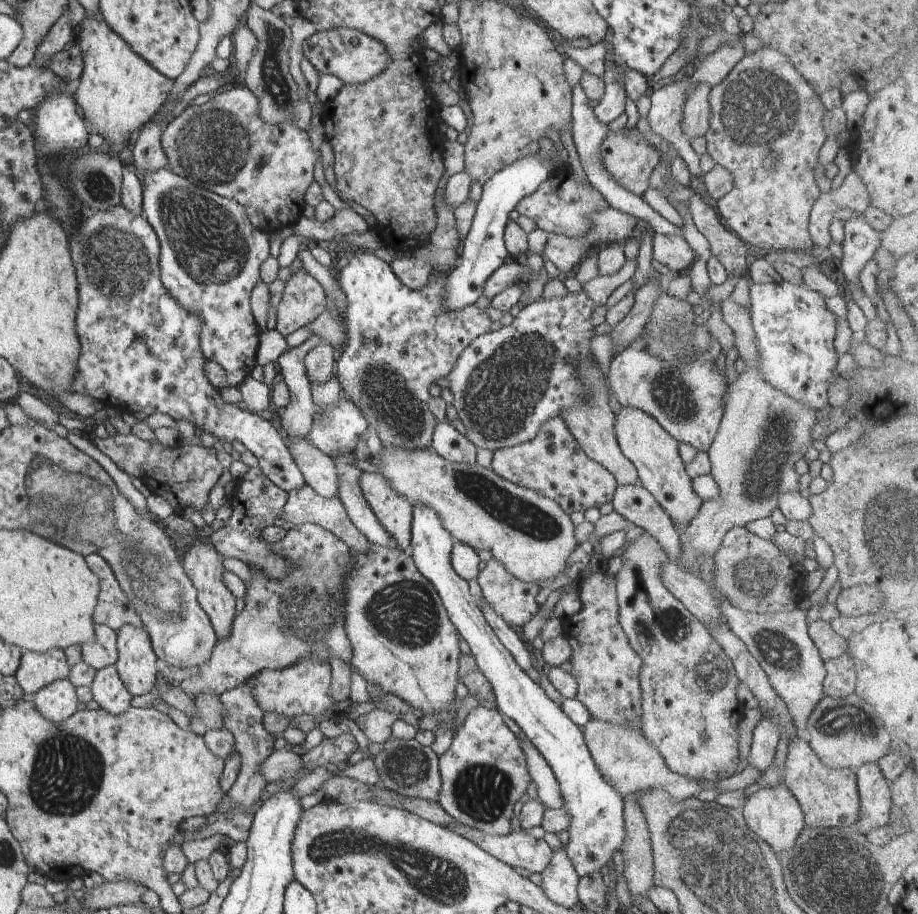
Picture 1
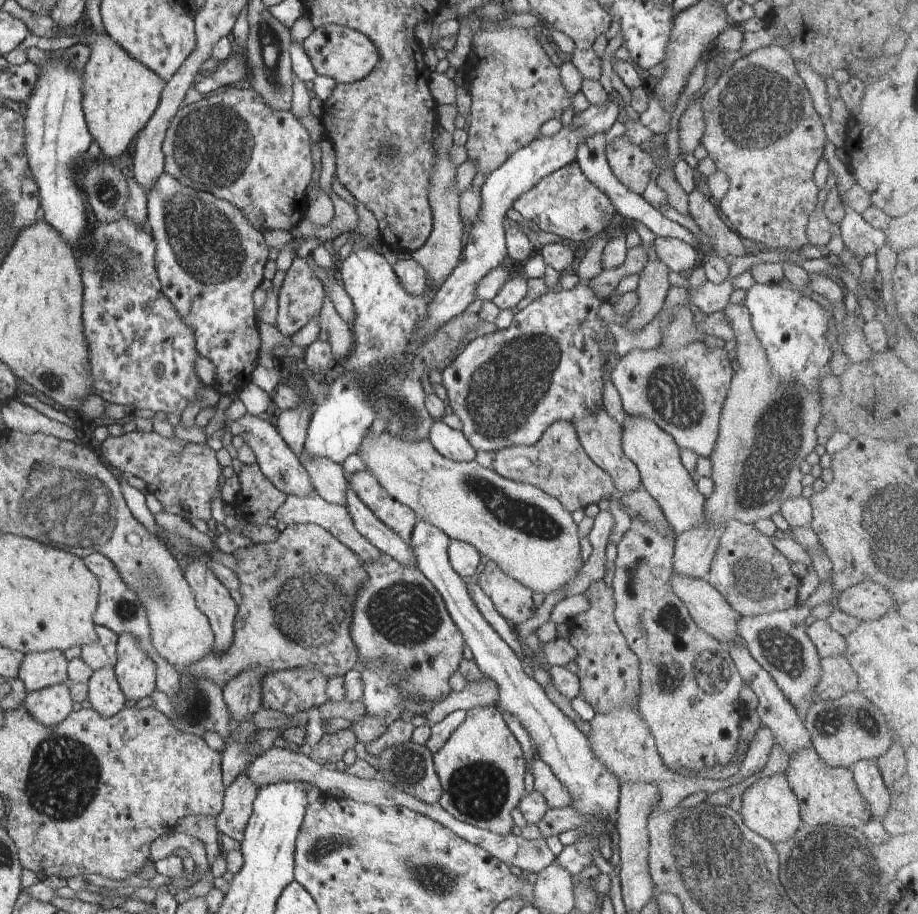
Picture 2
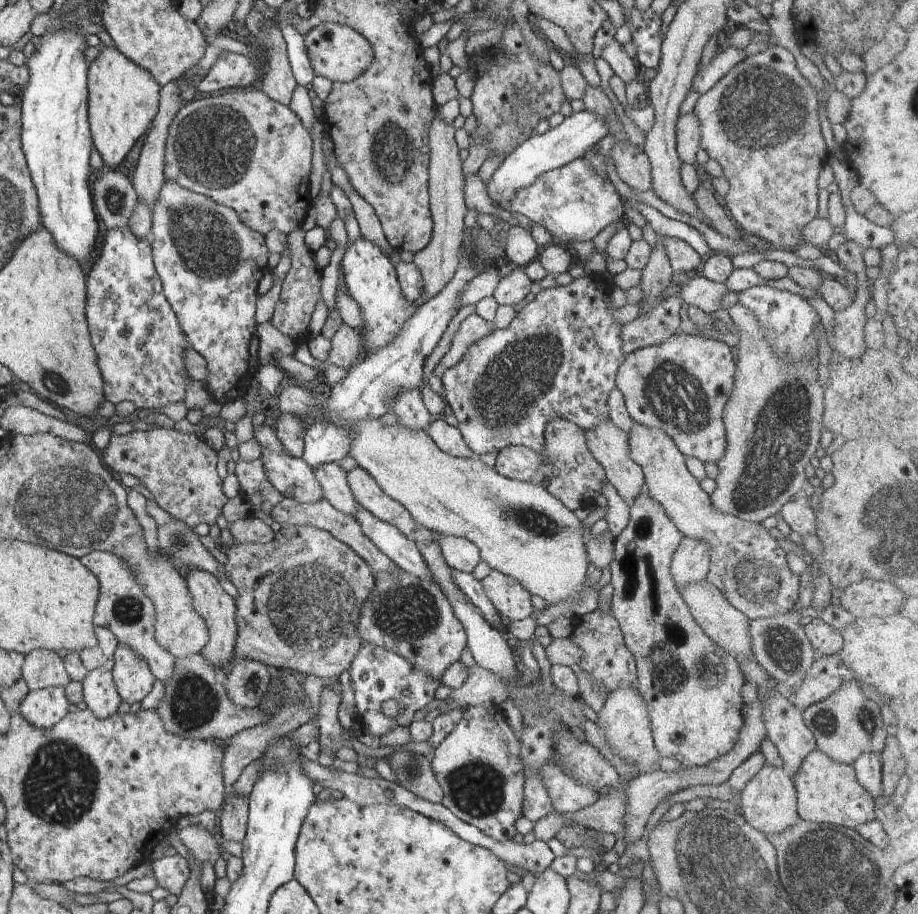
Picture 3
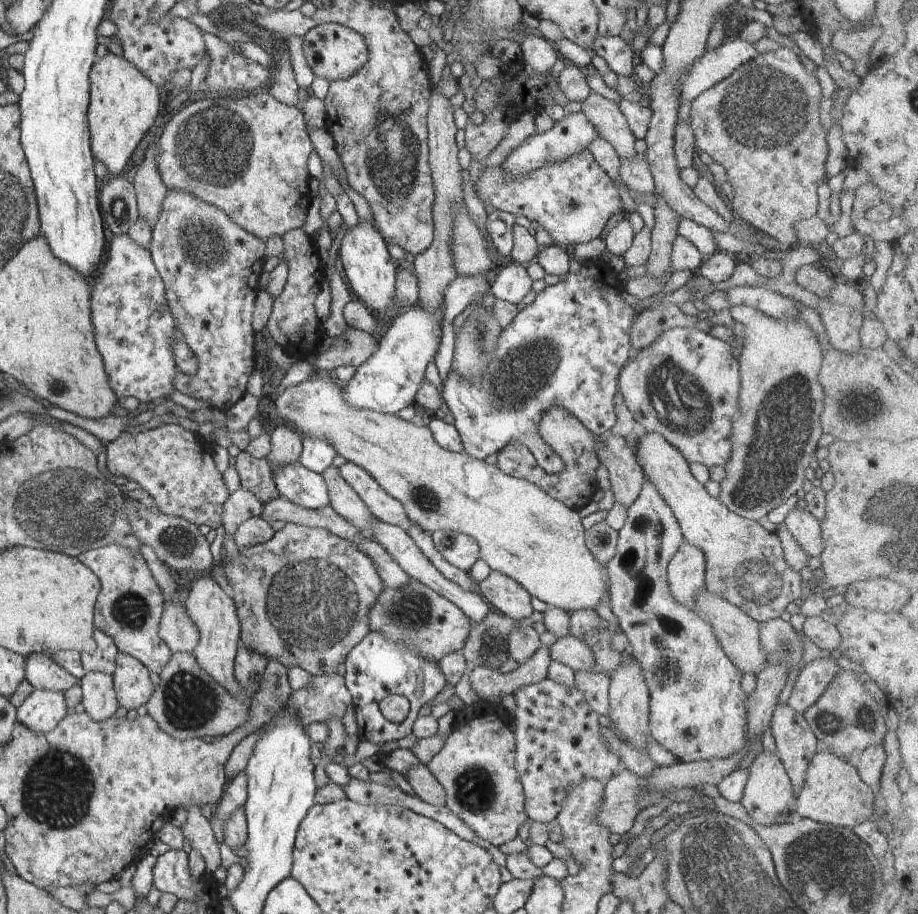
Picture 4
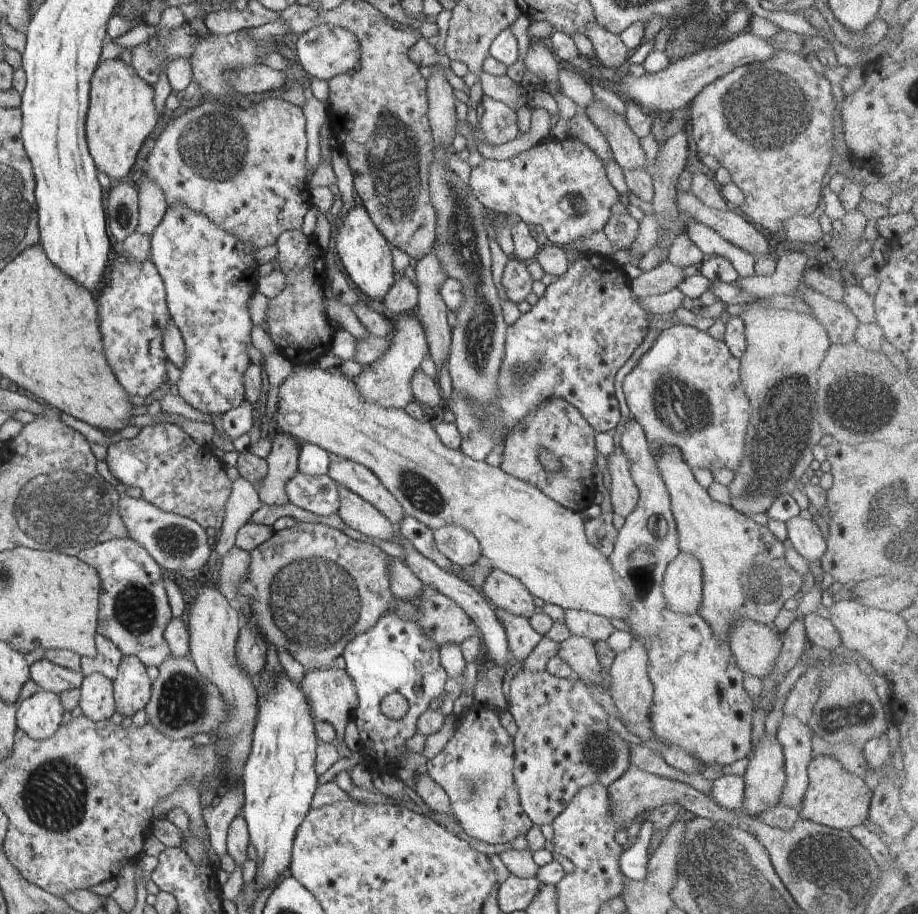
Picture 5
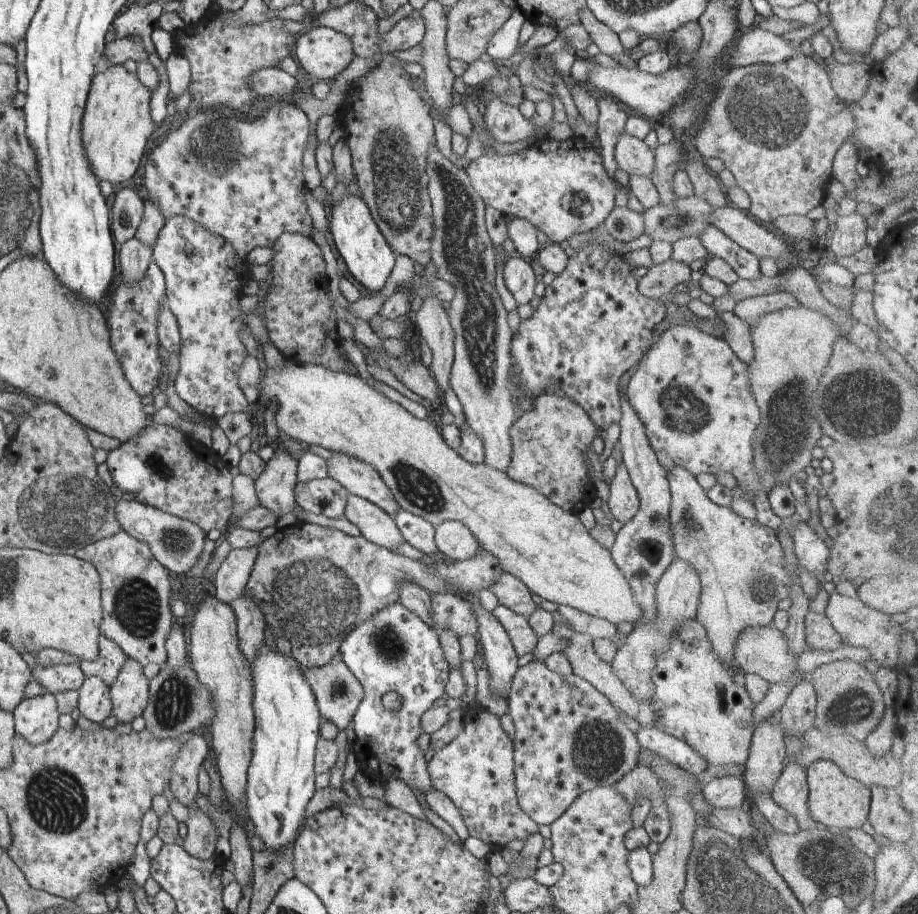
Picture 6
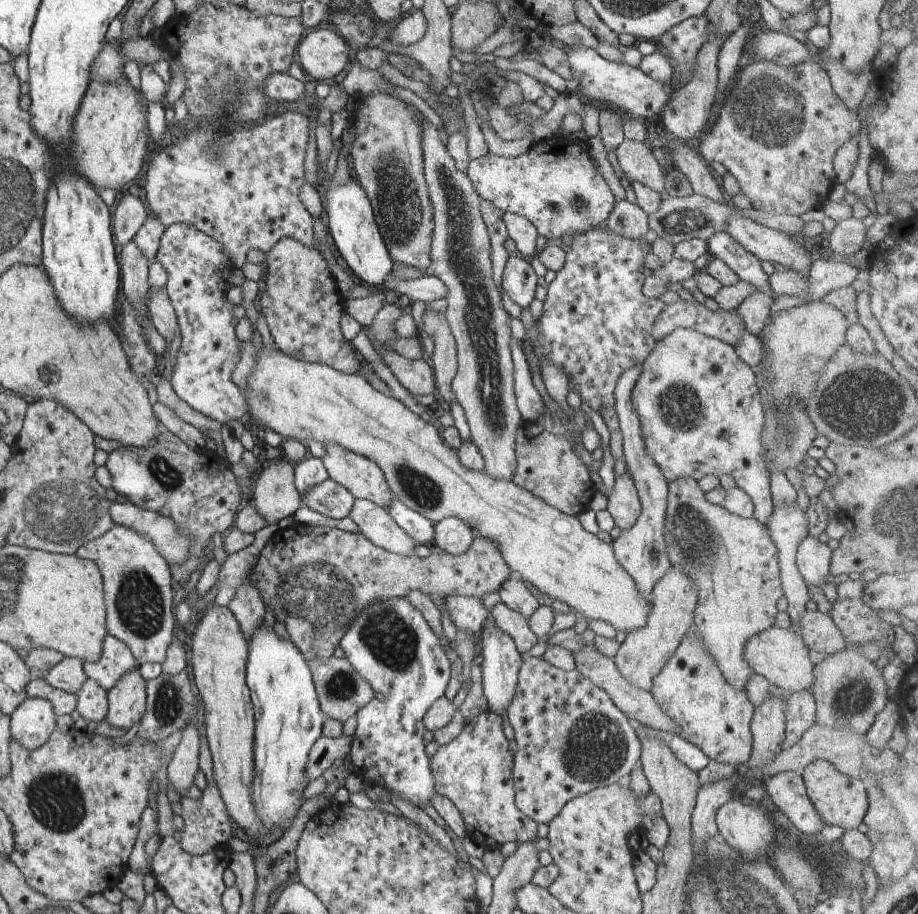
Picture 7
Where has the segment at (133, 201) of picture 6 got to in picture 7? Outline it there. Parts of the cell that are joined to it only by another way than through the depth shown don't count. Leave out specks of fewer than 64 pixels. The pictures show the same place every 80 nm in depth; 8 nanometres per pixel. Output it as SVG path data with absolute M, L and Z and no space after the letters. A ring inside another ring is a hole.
M124 192L113 210L113 220L110 222L112 237L121 246L127 244L139 230L146 216L147 209L143 207L141 201L130 193Z

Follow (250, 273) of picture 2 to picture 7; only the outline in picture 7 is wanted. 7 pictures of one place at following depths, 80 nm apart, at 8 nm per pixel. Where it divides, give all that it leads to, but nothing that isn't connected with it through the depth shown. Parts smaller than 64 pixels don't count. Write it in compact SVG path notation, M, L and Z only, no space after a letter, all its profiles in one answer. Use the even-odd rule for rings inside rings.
M172 222L164 227L161 233L155 260L165 269L164 292L176 314L176 323L181 336L176 362L171 373L170 386L173 392L193 410L221 424L230 418L244 420L248 410L247 403L243 392L231 380L231 371L242 355L241 342L237 340L235 334L239 319L232 313L236 297L234 285L229 281L233 266L228 250L220 241L197 230L193 225Z

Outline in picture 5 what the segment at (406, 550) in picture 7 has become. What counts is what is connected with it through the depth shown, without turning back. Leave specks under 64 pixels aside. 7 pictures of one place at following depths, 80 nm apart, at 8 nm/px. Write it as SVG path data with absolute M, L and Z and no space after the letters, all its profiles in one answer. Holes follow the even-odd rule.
M335 484L338 493L336 513L342 522L365 536L391 541L395 527L368 502L343 487L342 484Z

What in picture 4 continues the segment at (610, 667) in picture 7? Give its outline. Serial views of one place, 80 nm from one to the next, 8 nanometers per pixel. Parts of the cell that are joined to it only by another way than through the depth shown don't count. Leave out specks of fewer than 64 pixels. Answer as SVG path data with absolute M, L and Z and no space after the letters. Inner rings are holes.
M572 635L559 637L548 648L550 661L566 665L572 672L591 672L592 655L589 648L579 638Z

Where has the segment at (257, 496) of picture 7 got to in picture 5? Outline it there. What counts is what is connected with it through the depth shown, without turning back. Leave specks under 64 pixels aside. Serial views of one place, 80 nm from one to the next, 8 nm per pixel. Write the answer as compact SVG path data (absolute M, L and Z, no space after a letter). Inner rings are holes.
M274 430L270 434L270 449L266 460L267 472L256 490L259 500L266 505L282 505L288 502L284 484L298 470L300 443L285 433Z

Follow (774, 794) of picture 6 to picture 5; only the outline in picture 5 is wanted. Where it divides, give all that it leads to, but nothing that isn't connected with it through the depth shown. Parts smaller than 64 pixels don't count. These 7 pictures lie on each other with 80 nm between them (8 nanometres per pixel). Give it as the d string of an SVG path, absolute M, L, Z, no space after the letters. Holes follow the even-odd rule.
M783 715L776 728L775 740L782 750L786 783L781 791L781 805L797 809L808 785L806 768L811 756L813 733L794 716Z

